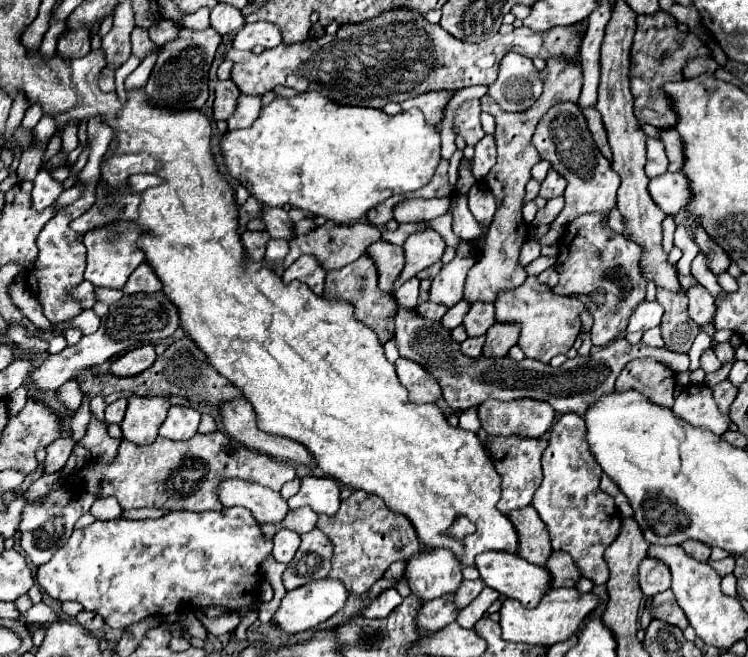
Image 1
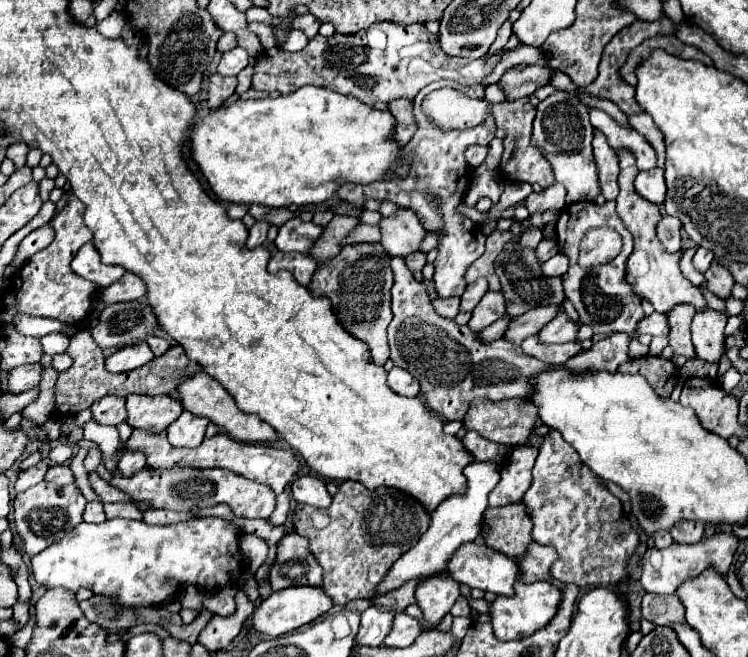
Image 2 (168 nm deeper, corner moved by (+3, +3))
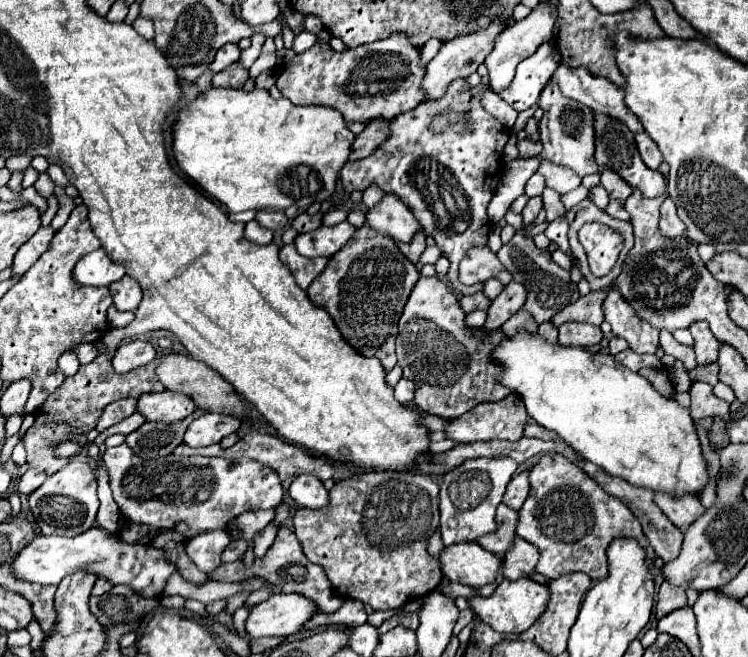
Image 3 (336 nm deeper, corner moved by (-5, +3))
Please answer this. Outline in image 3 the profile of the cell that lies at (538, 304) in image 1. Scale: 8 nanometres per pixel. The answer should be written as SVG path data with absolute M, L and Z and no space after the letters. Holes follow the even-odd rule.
M564 323L558 327L560 335L558 341L562 345L582 345L582 347L590 347L600 343L600 339L604 337L602 329L596 325L588 325L588 323Z

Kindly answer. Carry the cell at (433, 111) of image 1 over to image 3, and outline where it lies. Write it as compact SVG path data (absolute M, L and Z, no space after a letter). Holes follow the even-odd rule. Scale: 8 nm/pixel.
M370 121L370 125L366 125L364 131L356 135L356 141L352 143L350 161L358 161L358 159L364 159L364 157L372 155L374 149L378 149L378 145L388 135L390 135L388 121Z

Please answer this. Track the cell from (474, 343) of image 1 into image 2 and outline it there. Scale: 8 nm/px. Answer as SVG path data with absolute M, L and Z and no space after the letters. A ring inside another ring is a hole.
M500 317L498 321L494 321L492 325L488 325L484 331L478 333L478 339L486 341L486 343L492 343L496 341L498 337L502 337L502 333L506 331L506 325L508 325L508 319L506 317Z

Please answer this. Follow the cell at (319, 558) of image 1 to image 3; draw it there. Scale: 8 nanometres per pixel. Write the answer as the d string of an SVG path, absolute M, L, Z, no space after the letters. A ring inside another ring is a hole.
M280 527L274 545L268 549L268 553L264 557L256 559L250 567L246 567L242 559L236 559L234 563L222 563L208 577L214 579L214 581L230 581L230 583L240 583L240 581L246 581L250 577L262 577L262 579L270 581L272 585L280 585L284 589L284 593L290 593L290 591L302 593L304 597L312 599L318 605L328 605L328 601L332 599L330 583L326 581L326 575L322 573L320 565L314 565L306 559L294 531L288 529L288 527Z

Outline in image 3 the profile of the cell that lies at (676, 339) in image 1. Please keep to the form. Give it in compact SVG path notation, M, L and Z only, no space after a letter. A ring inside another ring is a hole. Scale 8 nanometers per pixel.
M696 321L690 327L690 333L694 335L694 351L696 351L696 361L698 365L708 365L718 361L718 347L720 341L710 333L710 327L706 325L706 321Z

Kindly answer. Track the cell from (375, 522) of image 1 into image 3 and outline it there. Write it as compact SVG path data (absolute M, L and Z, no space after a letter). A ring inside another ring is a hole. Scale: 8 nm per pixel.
M380 471L350 477L330 489L330 503L326 507L298 509L294 515L294 533L302 543L304 555L324 569L336 595L358 599L374 611L396 609L408 601L426 597L442 581L438 561L426 551L430 535L438 529L438 491L438 481L418 471Z

